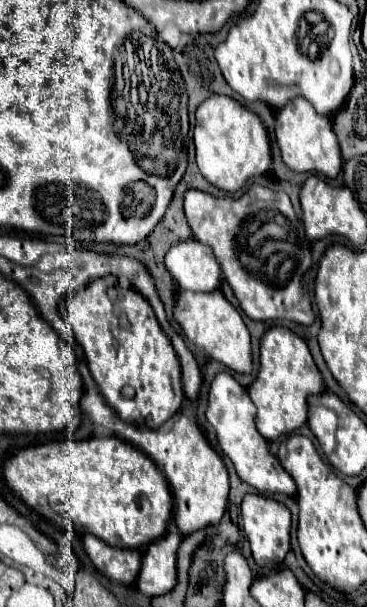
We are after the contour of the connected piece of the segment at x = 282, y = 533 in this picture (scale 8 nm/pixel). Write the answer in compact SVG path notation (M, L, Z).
M247 494L241 502L241 518L243 518L243 530L251 544L251 554L255 562L263 568L273 568L283 562L285 554L289 552L289 530L291 530L291 514L289 508L283 502L277 502L273 498L261 496L261 494Z

